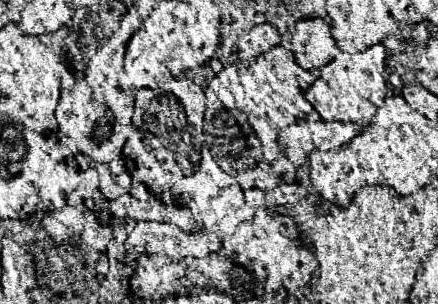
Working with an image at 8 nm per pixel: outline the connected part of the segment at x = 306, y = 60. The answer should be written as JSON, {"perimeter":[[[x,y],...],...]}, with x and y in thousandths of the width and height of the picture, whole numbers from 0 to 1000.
{"perimeter":[[[737,56],[692,63],[674,82],[664,122],[664,174],[701,227],[737,220],[774,174],[774,148],[756,109],[756,69]]]}

